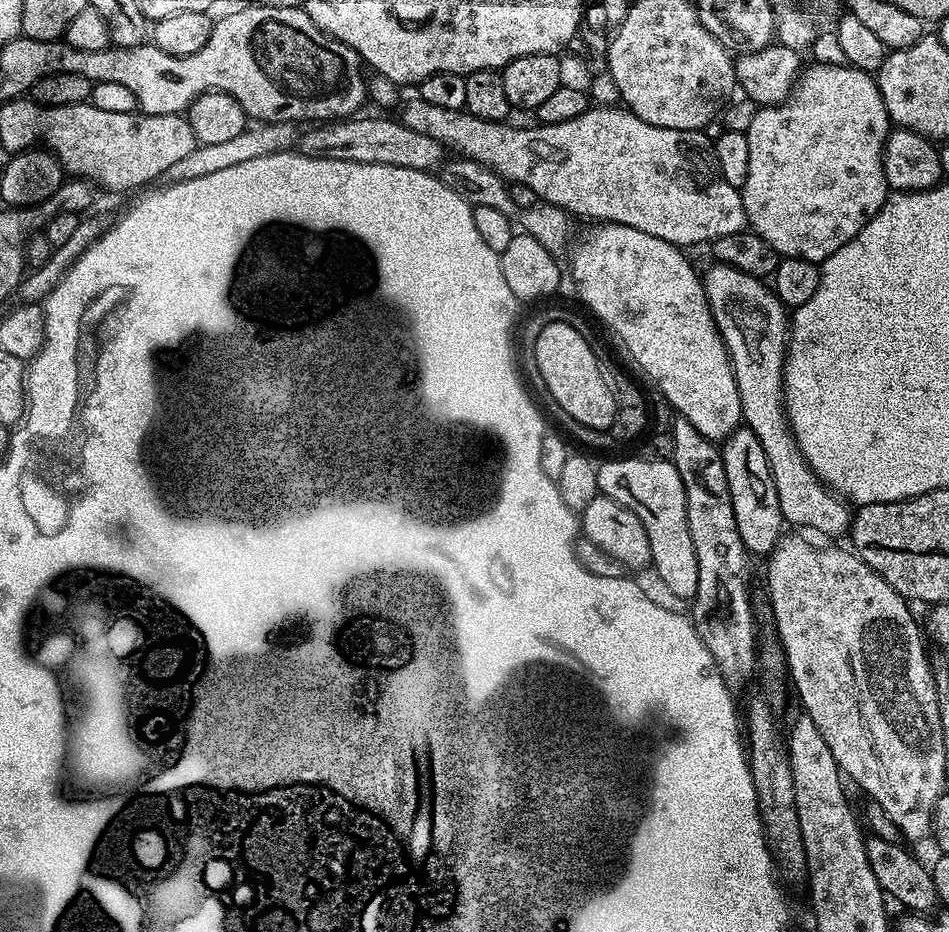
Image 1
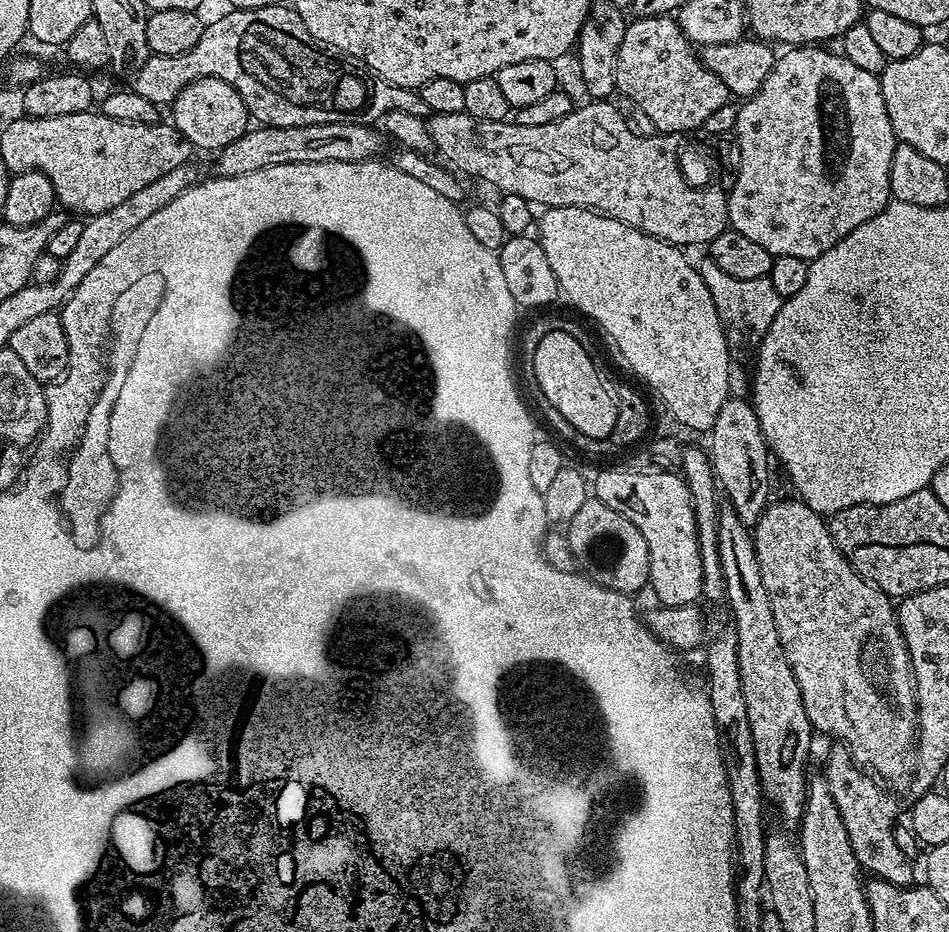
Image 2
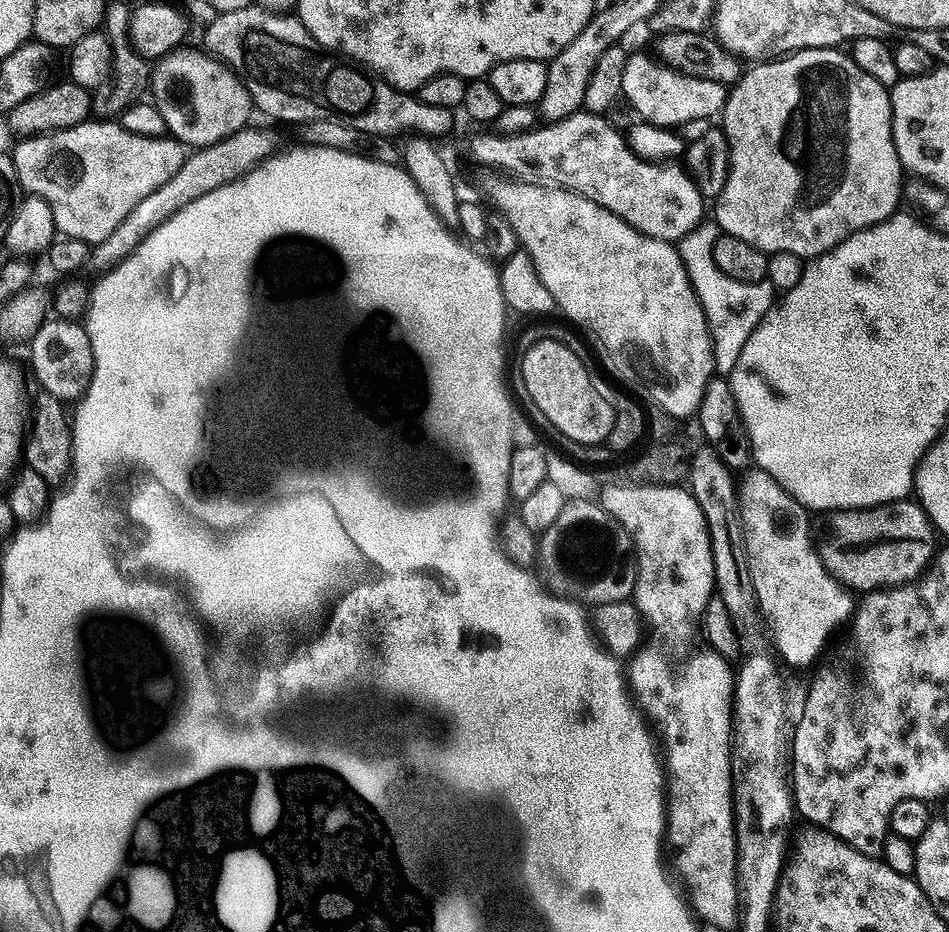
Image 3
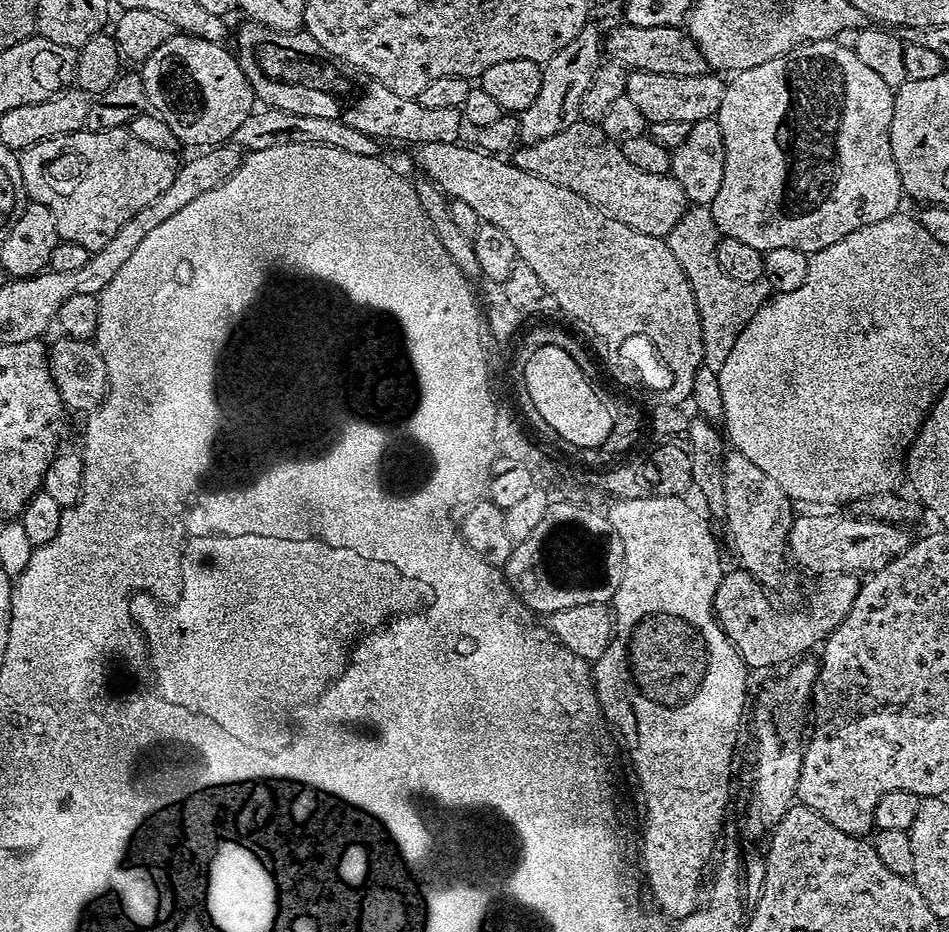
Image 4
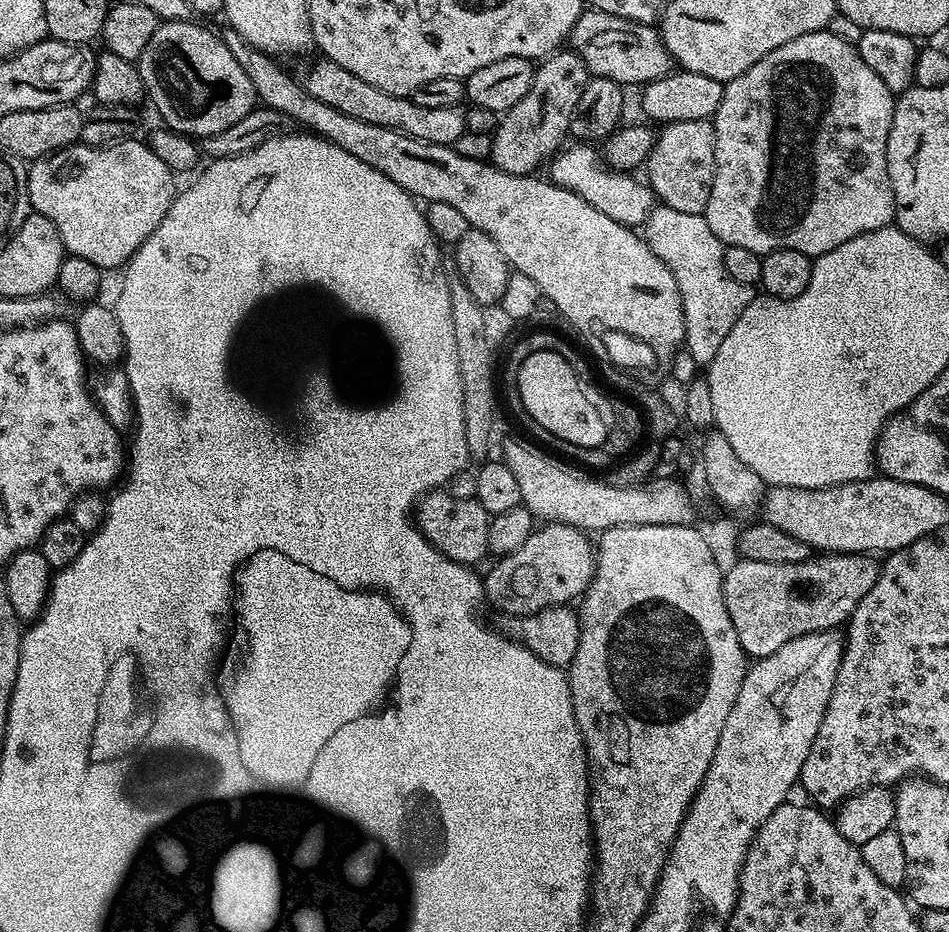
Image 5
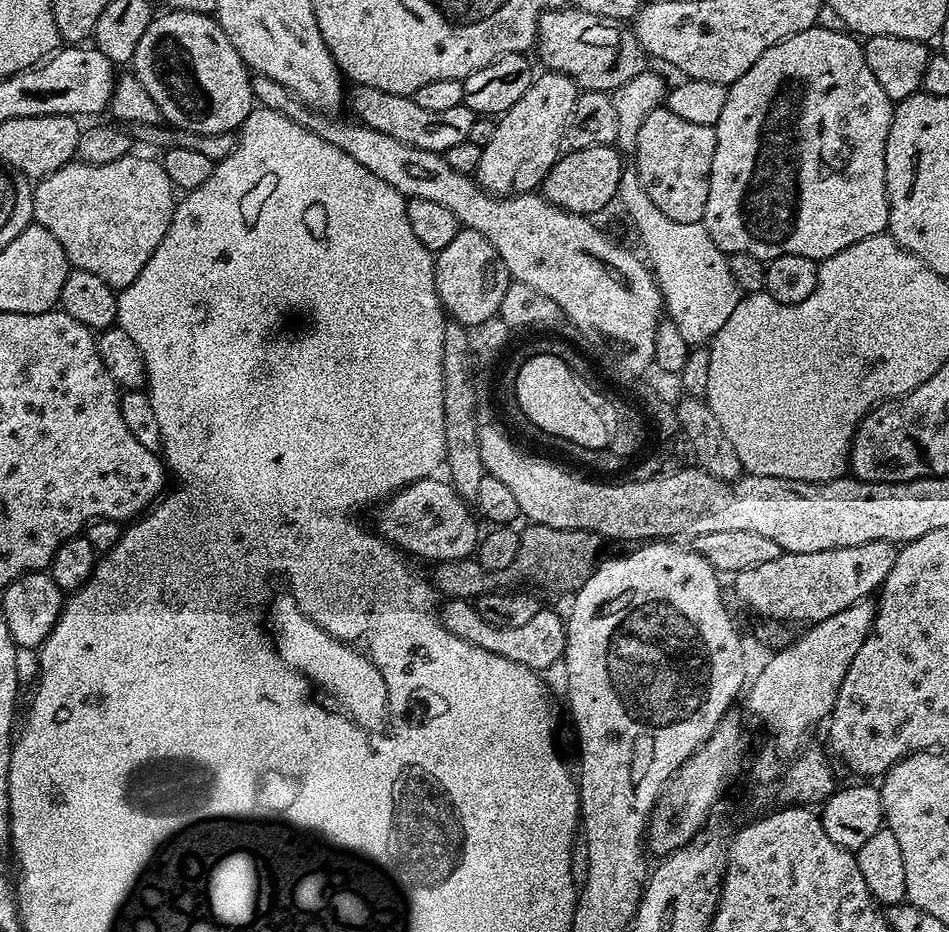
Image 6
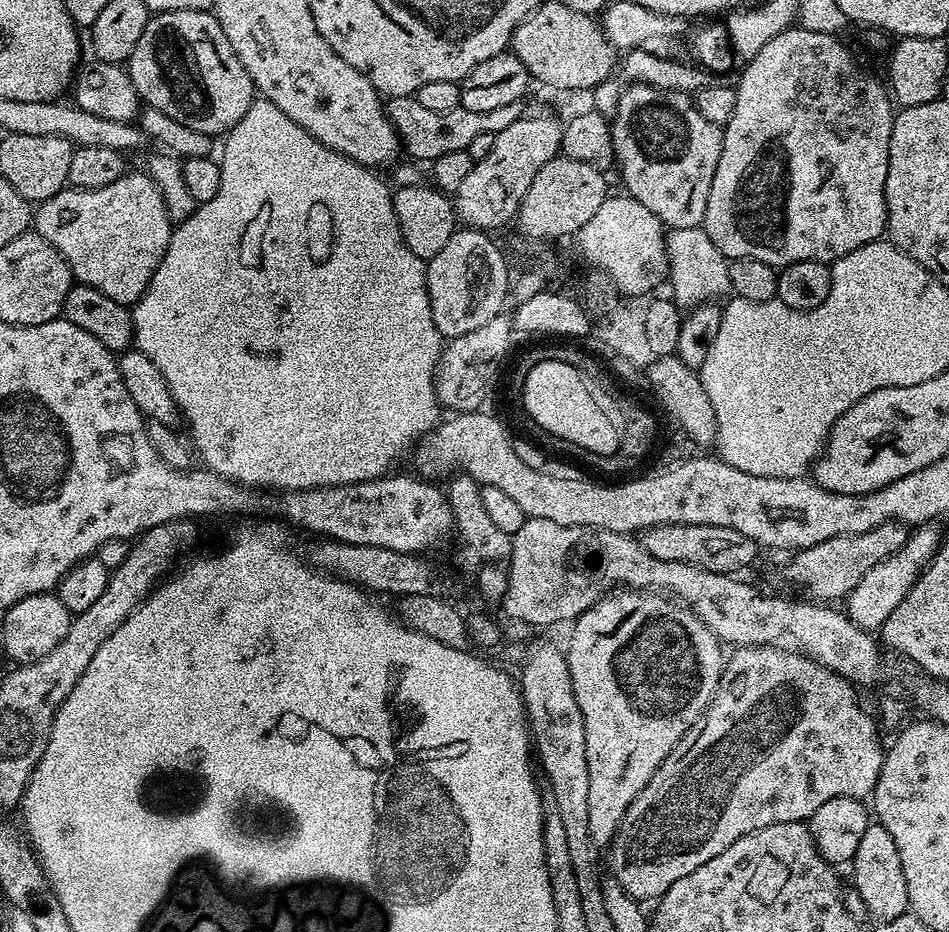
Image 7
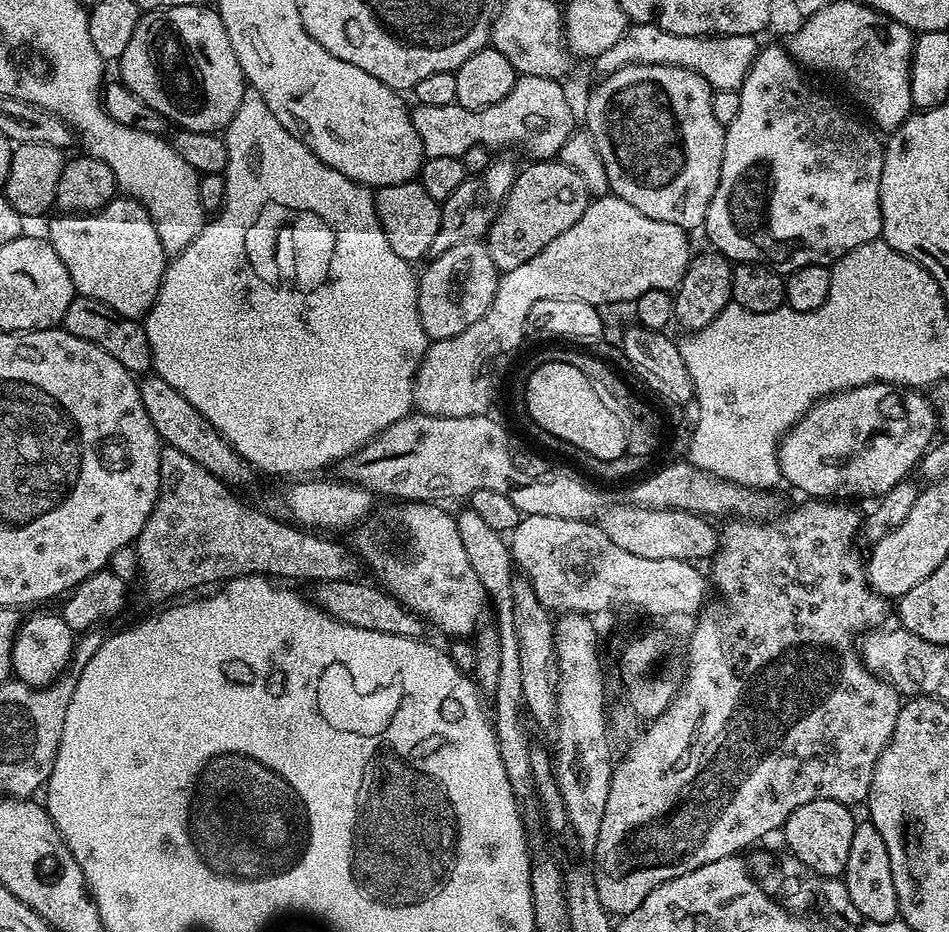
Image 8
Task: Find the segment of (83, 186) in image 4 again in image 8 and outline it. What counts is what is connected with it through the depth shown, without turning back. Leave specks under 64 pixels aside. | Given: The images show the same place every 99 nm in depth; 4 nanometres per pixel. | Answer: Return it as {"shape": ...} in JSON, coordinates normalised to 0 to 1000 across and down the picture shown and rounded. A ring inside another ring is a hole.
{"shape":[[[119,212],[109,223],[96,230],[61,232],[63,233],[60,236],[52,238],[48,256],[57,264],[61,277],[65,277],[81,314],[116,328],[116,333],[120,333],[125,339],[136,341],[155,339],[164,325],[164,317],[173,297],[175,271],[166,255],[164,239],[157,234],[151,219],[138,212]]]}

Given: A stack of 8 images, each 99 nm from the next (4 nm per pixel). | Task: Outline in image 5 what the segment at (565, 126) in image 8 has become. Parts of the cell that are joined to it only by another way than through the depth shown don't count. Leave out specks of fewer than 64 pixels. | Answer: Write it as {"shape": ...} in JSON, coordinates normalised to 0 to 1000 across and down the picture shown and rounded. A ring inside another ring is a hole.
{"shape":[[[336,62],[325,73],[325,83],[318,89],[335,109],[350,114],[352,118],[360,118],[360,122],[369,122],[369,127],[377,127],[381,131],[390,131],[394,135],[410,137],[416,142],[428,144],[437,150],[448,150],[454,155],[479,156],[481,150],[489,143],[489,120],[485,116],[470,118],[449,118],[449,114],[440,114],[428,103],[412,103],[407,97],[398,97],[398,92],[390,92],[390,88],[381,88],[369,75],[360,75],[352,65]]]}

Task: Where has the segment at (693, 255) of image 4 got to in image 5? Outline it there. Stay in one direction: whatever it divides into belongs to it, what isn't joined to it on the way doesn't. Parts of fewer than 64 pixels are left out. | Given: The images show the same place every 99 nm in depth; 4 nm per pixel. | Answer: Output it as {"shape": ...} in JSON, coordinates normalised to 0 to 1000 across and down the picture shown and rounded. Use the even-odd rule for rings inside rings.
{"shape":[[[688,222],[677,241],[677,252],[685,268],[689,268],[706,294],[710,294],[710,303],[714,303],[723,345],[721,373],[734,393],[749,391],[765,358],[773,354],[773,345],[778,345],[782,333],[790,328],[795,320],[793,306],[773,303],[773,298],[765,294],[764,263],[760,262],[752,247],[748,247],[741,230],[719,230],[719,225]]]}

